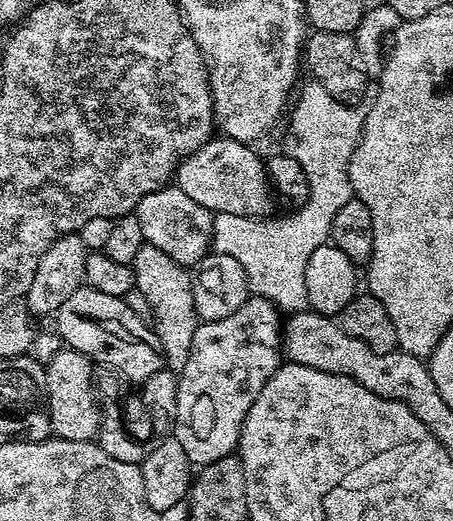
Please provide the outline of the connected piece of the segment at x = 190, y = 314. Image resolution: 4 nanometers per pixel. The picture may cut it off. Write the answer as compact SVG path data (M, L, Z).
M146 244L137 252L137 260L131 262L130 268L135 274L135 289L141 292L141 296L145 296L151 309L149 325L155 331L157 340L161 340L166 369L182 372L193 348L193 332L197 332L200 323L197 308L193 304L191 270L177 264L177 260L165 256L161 248L153 248Z

